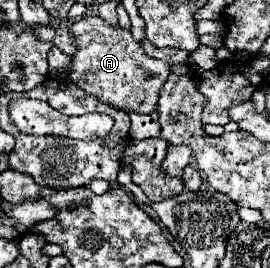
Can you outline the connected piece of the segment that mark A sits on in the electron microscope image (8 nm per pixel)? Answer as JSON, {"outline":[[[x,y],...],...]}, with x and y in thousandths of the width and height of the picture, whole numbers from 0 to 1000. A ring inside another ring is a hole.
{"outline":[[[304,60],[296,75],[267,82],[252,104],[259,104],[267,157],[289,172],[289,194],[267,209],[252,261],[193,269],[193,276],[178,276],[178,291],[259,299],[259,306],[289,313],[289,328],[304,328],[311,343],[356,358],[363,381],[400,388],[430,410],[467,410],[467,418],[504,418],[504,425],[556,425],[578,410],[585,343],[630,276],[622,231],[548,209],[526,187],[526,172],[489,142],[481,112],[452,112],[444,97],[400,97],[370,60]]]}

